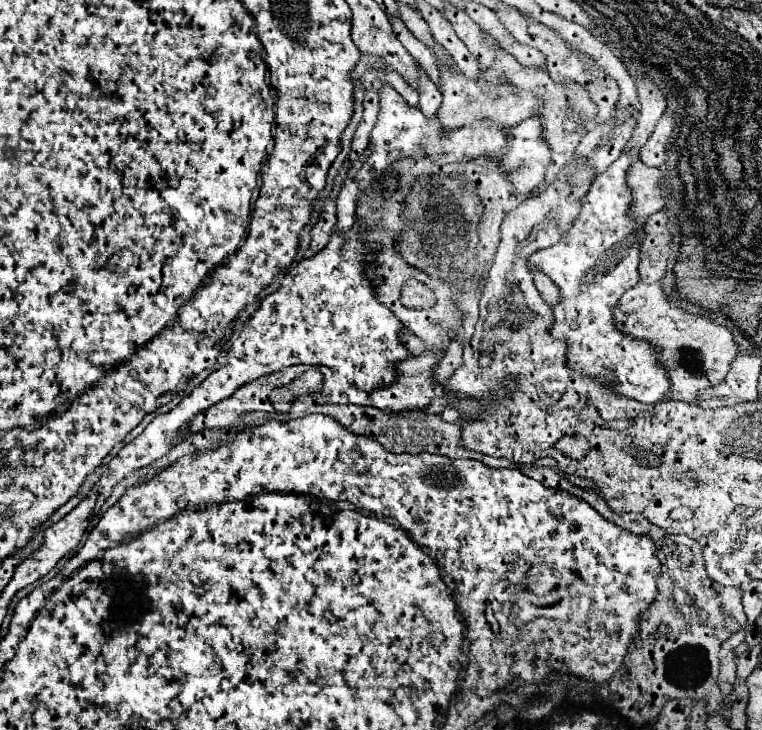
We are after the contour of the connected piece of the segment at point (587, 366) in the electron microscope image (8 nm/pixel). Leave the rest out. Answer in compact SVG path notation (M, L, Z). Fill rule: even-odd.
M624 153L592 181L572 227L556 245L532 253L528 269L544 273L560 289L560 301L552 305L554 323L548 331L554 339L566 343L566 367L582 371L592 379L600 379L604 367L614 375L612 389L616 393L640 403L656 403L670 389L666 373L658 369L658 355L650 353L644 341L634 341L612 325L612 309L618 297L640 281L638 247L644 233L642 225L628 215L630 189L626 187L626 167L632 161Z

